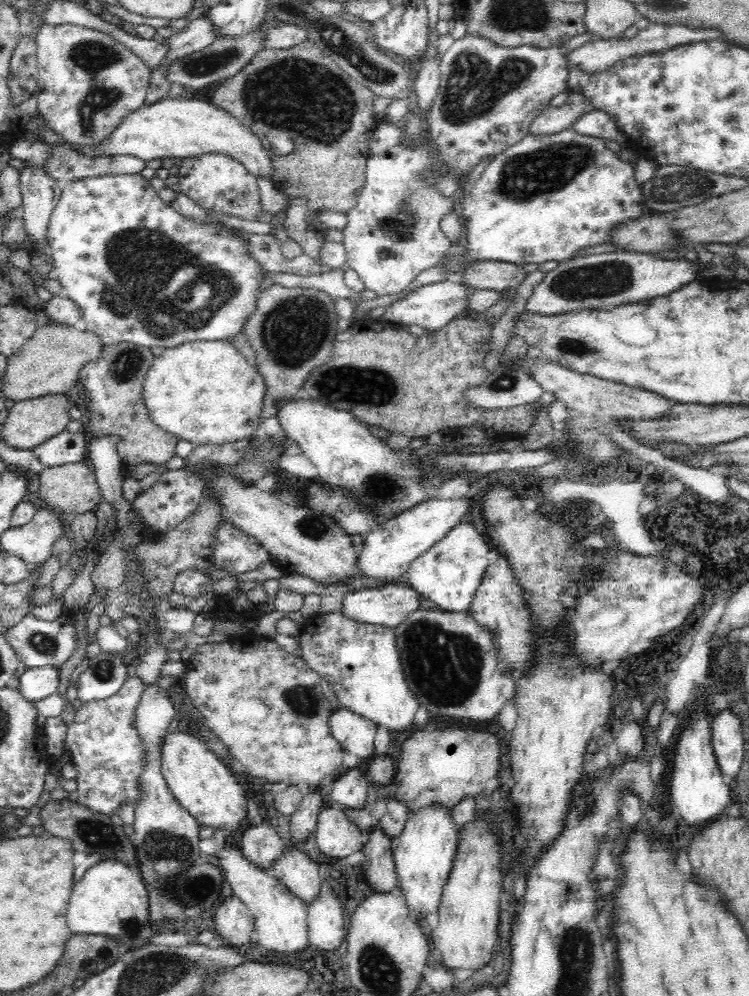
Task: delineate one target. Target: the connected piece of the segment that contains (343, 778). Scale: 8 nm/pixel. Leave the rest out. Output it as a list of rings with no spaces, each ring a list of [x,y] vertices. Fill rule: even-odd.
[[[360,765],[354,768],[343,769],[339,779],[333,784],[331,800],[339,808],[364,808],[368,792],[366,772]]]

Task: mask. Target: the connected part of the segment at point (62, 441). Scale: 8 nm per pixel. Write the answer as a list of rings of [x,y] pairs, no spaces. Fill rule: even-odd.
[[[86,433],[54,435],[33,449],[33,454],[45,466],[55,467],[82,461],[87,455]]]

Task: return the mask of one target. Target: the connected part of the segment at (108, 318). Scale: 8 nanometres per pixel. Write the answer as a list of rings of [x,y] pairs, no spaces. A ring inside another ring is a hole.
[[[140,173],[98,175],[66,183],[66,186],[61,188],[61,196],[52,211],[46,233],[48,246],[52,251],[52,261],[54,261],[52,275],[59,280],[61,295],[68,297],[78,307],[80,318],[84,320],[87,330],[98,335],[104,345],[132,342],[132,344],[149,349],[154,346],[169,349],[185,342],[222,341],[228,336],[234,336],[240,328],[243,328],[248,314],[256,306],[256,296],[258,296],[256,290],[258,290],[262,276],[258,272],[259,264],[256,258],[244,254],[244,242],[236,240],[236,236],[228,236],[226,230],[218,230],[216,226],[196,224],[196,222],[190,222],[190,219],[182,217],[178,211],[158,198],[158,192]]]

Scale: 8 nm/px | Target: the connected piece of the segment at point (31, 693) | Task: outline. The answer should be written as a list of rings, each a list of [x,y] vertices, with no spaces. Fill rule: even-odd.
[[[46,665],[22,669],[19,675],[21,695],[30,703],[37,703],[56,692],[59,685],[58,669]]]

